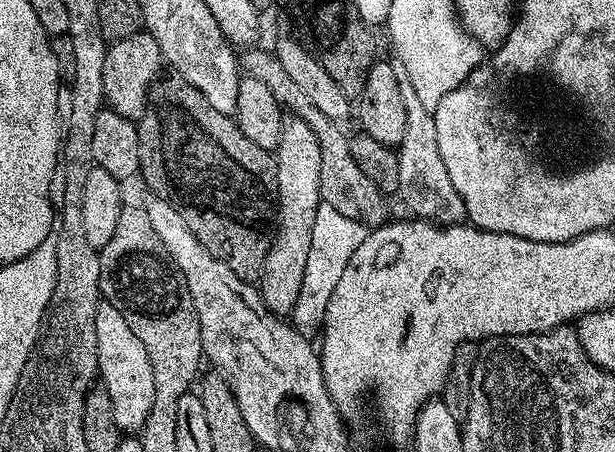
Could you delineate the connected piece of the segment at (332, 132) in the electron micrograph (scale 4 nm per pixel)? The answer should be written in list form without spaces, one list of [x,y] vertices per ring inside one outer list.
[[[243,50],[240,55],[241,66],[251,76],[266,82],[268,89],[275,95],[279,104],[286,109],[291,107],[294,110],[293,114],[304,120],[312,129],[312,133],[316,133],[316,141],[320,145],[320,193],[322,201],[332,205],[332,209],[336,209],[336,213],[344,213],[344,217],[352,217],[352,221],[364,223],[367,228],[381,227],[391,218],[390,207],[386,204],[387,196],[378,191],[376,185],[372,185],[372,181],[368,181],[368,177],[364,177],[360,165],[356,165],[356,161],[352,161],[348,135],[345,135],[338,128],[341,126],[335,120],[324,117],[324,113],[320,113],[320,109],[316,109],[316,105],[312,105],[308,101],[308,97],[304,97],[304,93],[300,93],[296,81],[292,81],[292,77],[288,77],[288,73],[284,73],[284,65],[280,65],[277,55],[269,50],[266,50],[267,52],[258,50]]]

